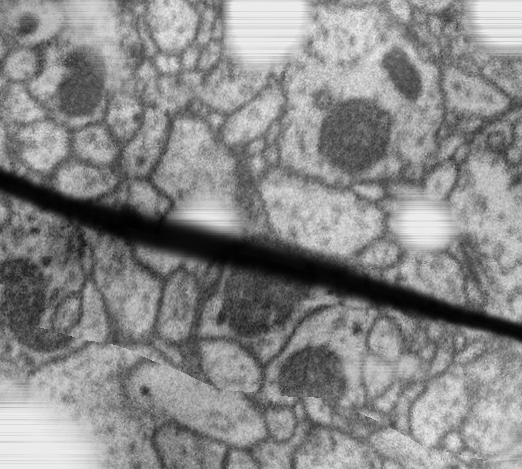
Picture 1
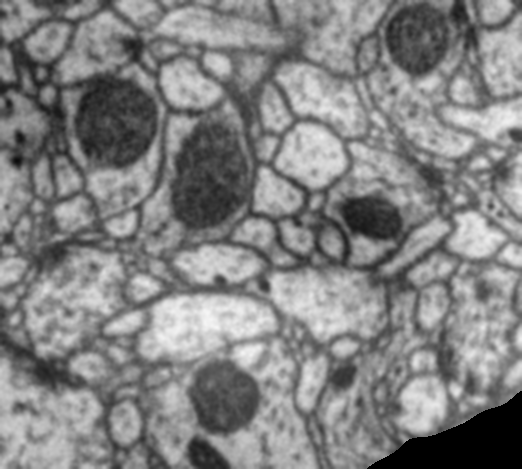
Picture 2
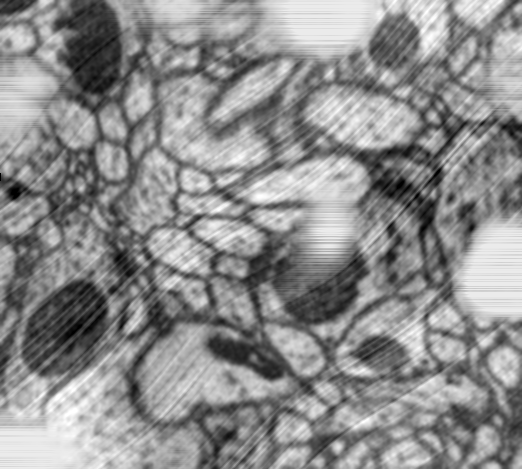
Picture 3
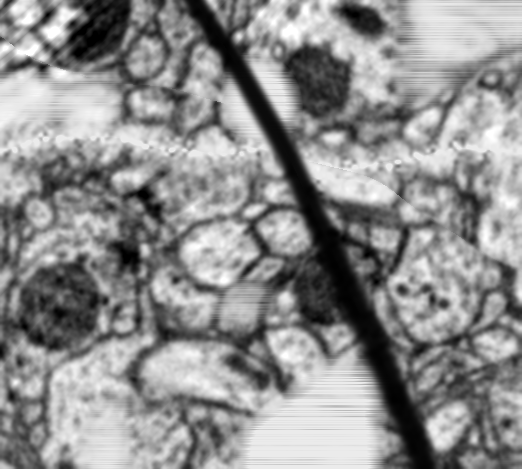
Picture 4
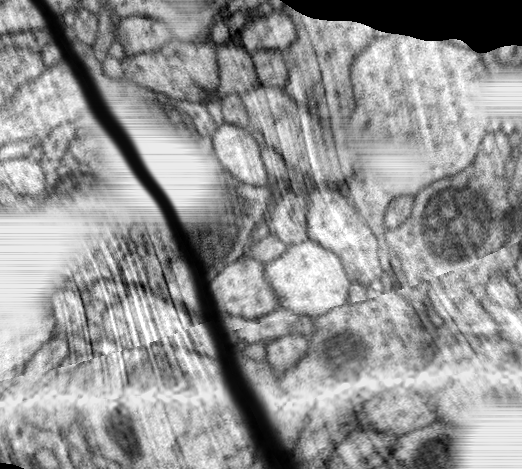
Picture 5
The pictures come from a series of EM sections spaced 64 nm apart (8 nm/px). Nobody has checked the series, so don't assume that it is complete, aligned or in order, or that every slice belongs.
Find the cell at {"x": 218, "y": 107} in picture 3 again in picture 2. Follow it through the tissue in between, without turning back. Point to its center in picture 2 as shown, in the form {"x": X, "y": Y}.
{"x": 312, "y": 374}

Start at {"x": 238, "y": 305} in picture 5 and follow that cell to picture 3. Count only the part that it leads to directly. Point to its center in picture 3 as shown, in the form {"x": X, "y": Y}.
{"x": 229, "y": 235}

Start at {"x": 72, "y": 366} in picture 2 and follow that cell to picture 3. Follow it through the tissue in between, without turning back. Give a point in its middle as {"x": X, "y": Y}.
{"x": 469, "y": 106}

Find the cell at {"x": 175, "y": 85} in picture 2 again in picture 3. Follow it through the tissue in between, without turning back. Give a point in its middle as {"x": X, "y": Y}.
{"x": 306, "y": 355}

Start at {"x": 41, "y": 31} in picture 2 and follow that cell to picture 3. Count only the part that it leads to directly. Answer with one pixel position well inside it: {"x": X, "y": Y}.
{"x": 410, "y": 455}

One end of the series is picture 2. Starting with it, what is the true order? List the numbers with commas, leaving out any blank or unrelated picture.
2, 5, 1, 4, 3

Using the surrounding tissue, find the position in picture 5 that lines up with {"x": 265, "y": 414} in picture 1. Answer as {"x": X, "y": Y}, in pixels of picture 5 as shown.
{"x": 252, "y": 119}

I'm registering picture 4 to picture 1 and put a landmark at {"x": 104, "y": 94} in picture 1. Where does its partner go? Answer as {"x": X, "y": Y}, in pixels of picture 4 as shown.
{"x": 129, "y": 33}

